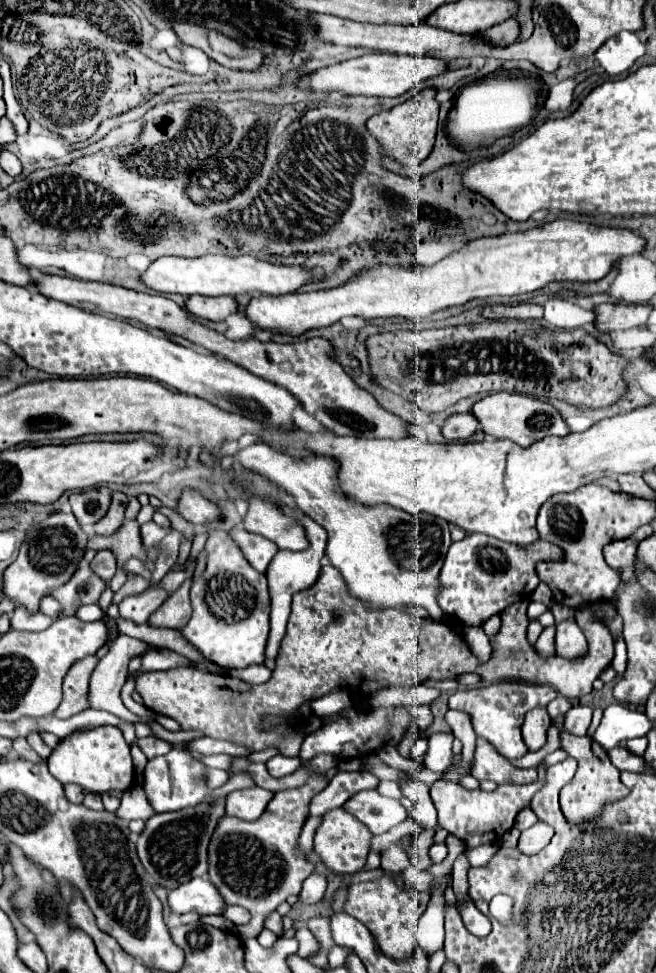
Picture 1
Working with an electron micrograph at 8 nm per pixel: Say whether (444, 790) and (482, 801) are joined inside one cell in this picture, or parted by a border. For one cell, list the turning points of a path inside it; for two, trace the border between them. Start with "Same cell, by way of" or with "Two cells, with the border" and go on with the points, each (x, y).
Same cell, by way of (465, 809)

